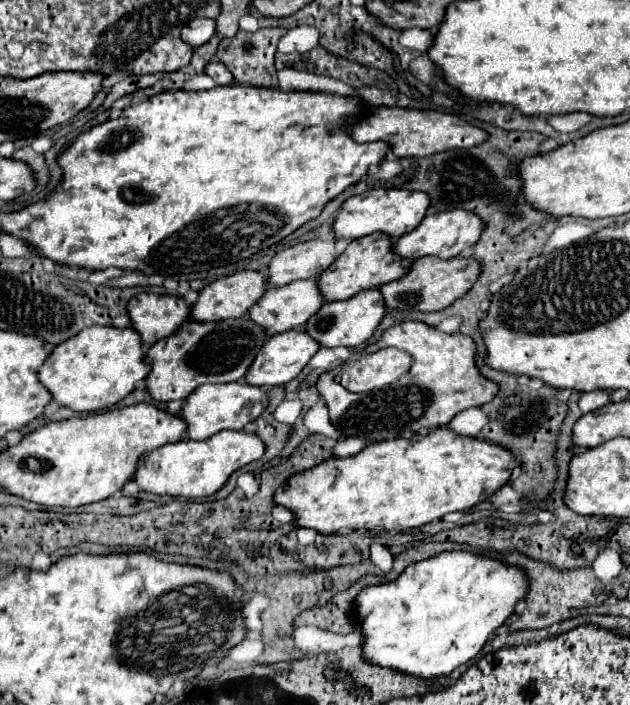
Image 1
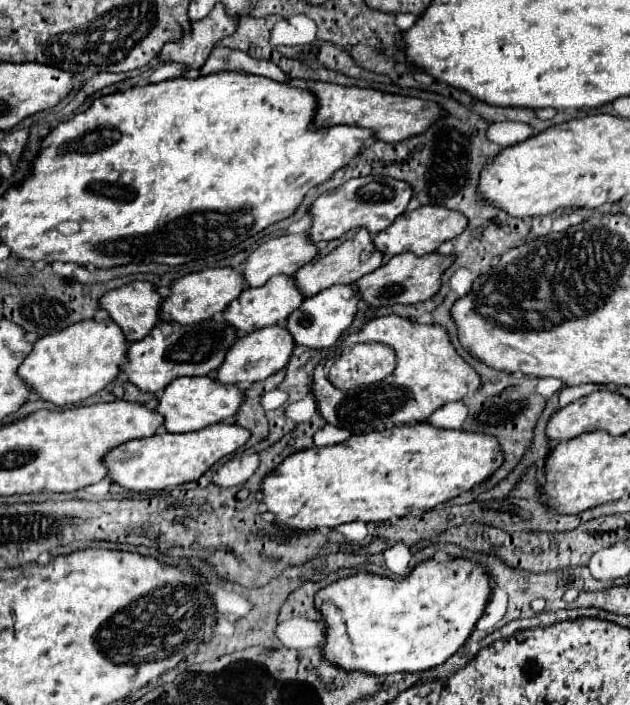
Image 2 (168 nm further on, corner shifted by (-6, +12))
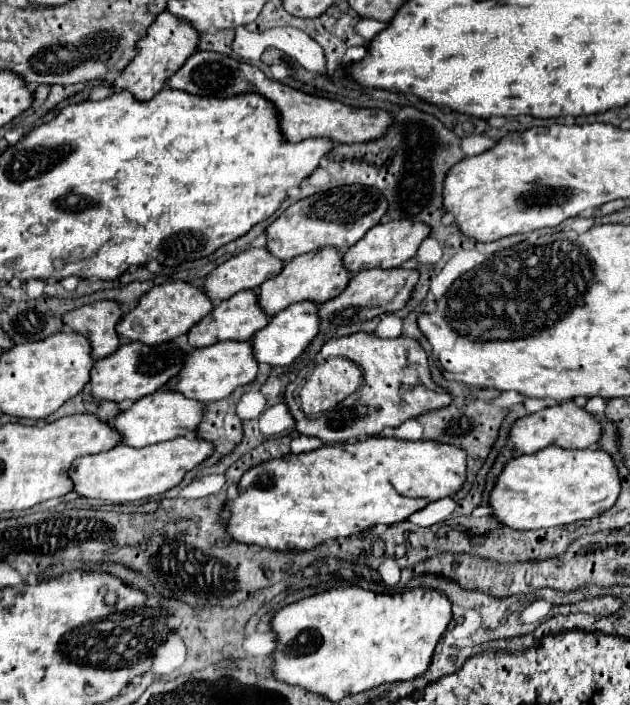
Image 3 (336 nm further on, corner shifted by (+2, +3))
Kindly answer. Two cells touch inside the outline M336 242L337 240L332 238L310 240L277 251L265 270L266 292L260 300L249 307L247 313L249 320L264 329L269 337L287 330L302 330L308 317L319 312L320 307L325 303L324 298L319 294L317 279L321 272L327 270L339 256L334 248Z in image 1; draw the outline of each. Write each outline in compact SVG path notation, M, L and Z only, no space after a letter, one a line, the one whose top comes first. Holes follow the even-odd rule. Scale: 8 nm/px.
M310 240L277 251L265 270L267 289L285 286L300 280L317 281L321 272L332 265L336 257L337 240Z
M300 280L285 286L266 289L260 300L249 307L247 315L253 324L257 324L257 327L264 329L265 334L272 337L287 330L302 330L308 317L319 312L324 303L324 298L319 294L317 281Z

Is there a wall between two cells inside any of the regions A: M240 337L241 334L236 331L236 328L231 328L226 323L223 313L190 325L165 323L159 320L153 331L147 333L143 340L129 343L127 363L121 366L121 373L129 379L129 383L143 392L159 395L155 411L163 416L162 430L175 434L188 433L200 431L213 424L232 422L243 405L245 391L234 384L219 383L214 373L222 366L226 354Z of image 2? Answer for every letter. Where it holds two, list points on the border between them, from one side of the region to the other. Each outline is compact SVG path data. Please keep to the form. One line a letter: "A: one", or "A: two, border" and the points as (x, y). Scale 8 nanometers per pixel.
A: two, border (213, 376), (210, 374), (183, 375), (168, 383), (158, 394)

